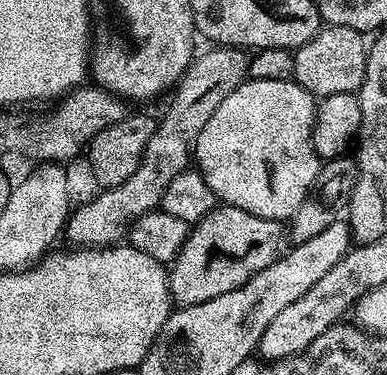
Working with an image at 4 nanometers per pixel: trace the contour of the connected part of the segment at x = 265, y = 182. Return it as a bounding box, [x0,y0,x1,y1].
[193,78,321,222]

